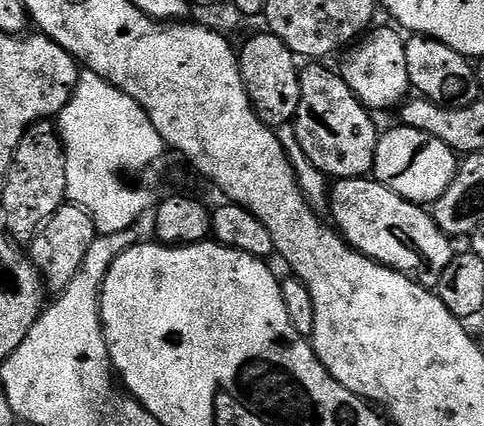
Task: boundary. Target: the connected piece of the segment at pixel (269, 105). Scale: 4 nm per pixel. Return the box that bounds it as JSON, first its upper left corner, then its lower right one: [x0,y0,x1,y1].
[238,31,301,127]

